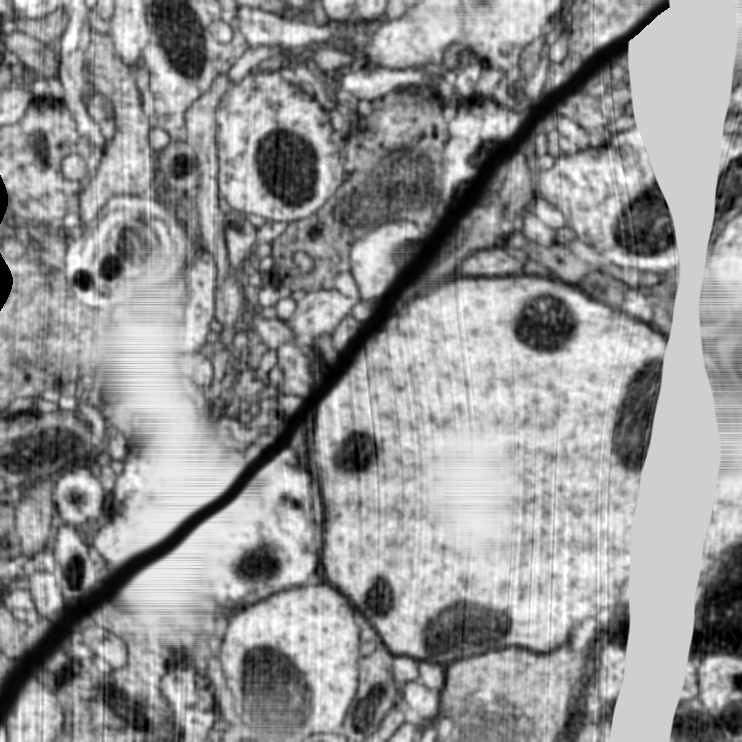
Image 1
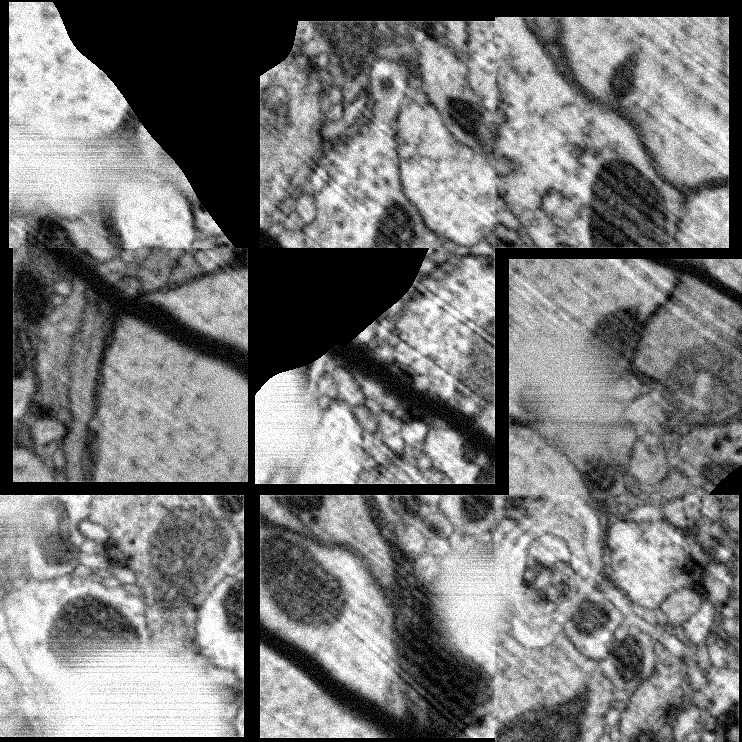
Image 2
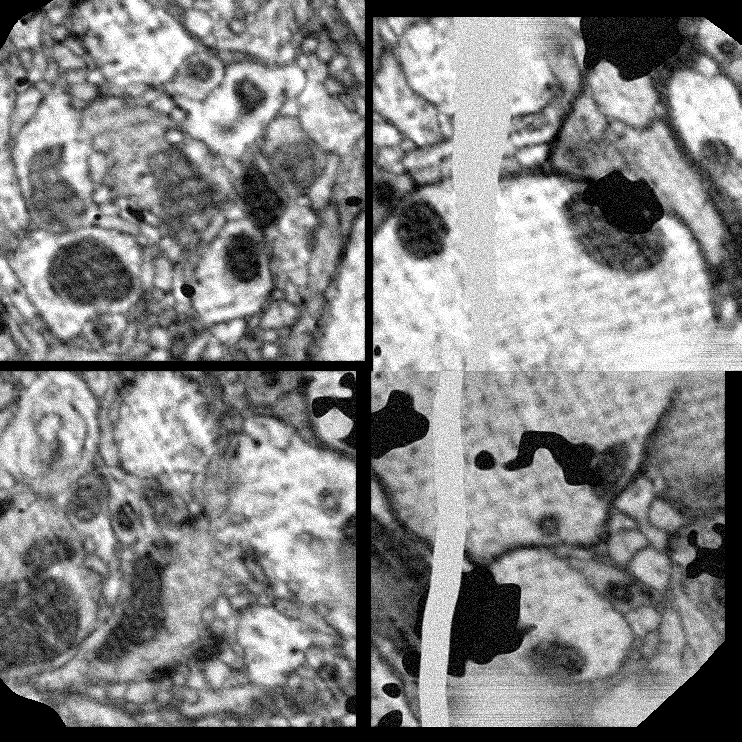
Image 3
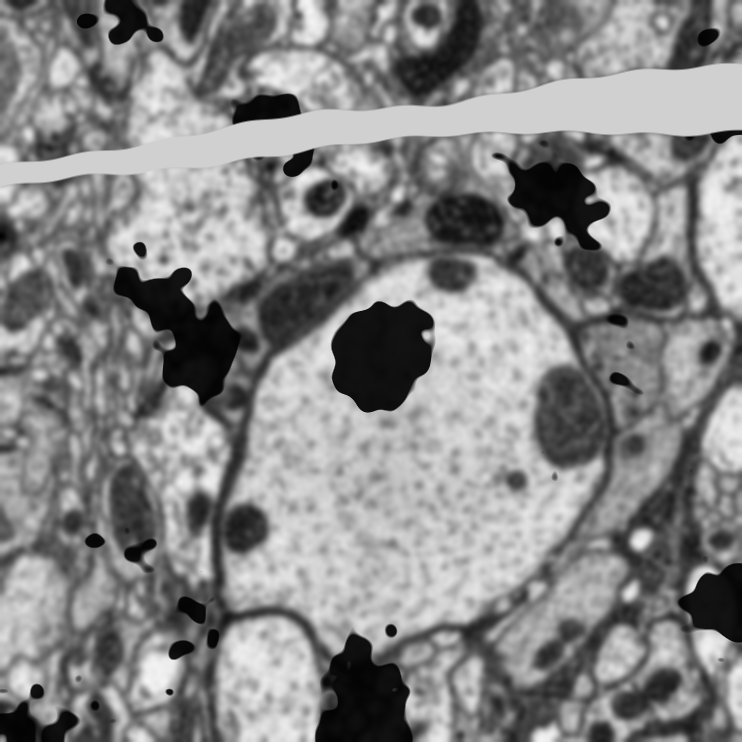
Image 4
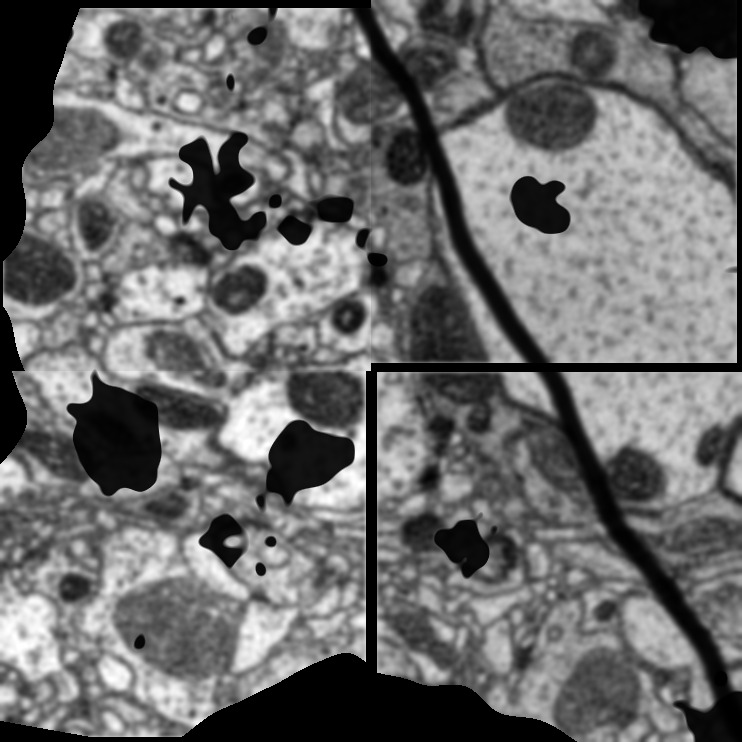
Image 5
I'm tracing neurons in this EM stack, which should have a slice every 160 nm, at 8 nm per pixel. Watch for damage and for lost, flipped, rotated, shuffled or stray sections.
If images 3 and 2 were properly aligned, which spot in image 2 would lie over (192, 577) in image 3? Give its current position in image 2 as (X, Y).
(704, 708)

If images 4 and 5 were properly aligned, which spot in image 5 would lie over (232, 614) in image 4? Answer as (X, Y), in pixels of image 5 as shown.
(690, 484)

